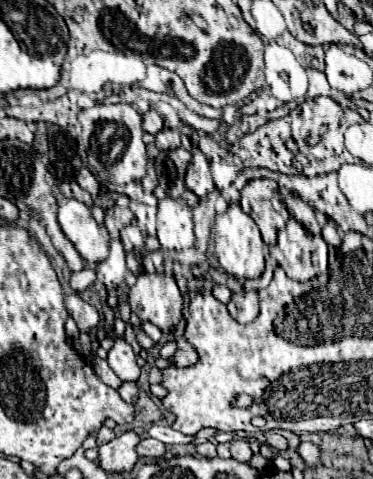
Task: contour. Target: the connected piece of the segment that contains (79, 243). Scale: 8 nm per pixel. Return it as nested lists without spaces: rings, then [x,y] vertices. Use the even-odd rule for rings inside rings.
[[[76,199],[62,203],[58,209],[58,223],[86,263],[96,265],[108,257],[108,241],[104,241],[98,223],[84,203]]]

